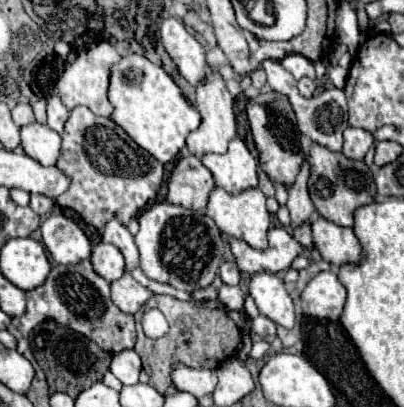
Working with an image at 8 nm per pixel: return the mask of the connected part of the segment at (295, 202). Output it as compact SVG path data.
M305 156L305 162L303 162L303 166L301 166L301 172L297 174L295 184L289 186L287 208L289 208L289 212L291 212L291 226L293 226L293 228L299 226L301 222L305 222L307 218L311 218L311 216L315 214L315 206L313 206L313 202L311 202L311 198L309 198L309 190L307 190L307 178L309 178L309 174L311 174L311 164L307 162L307 156Z

